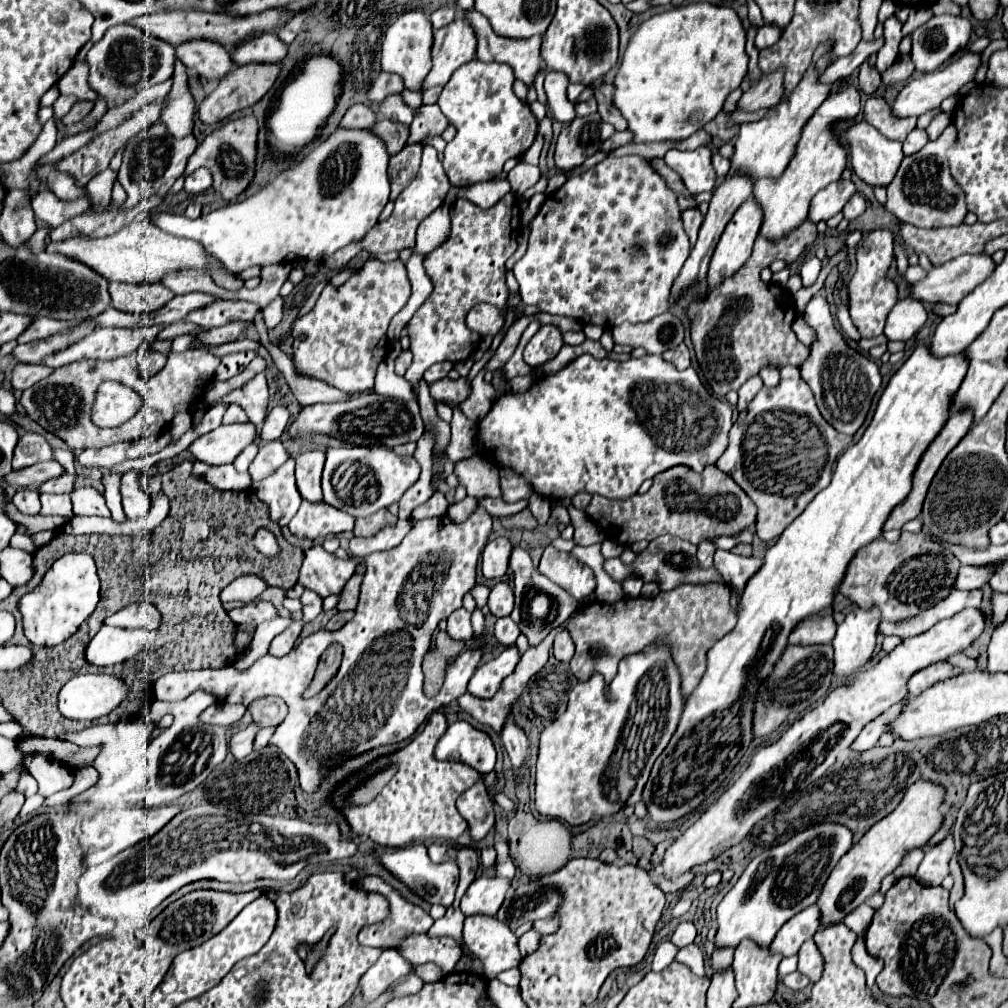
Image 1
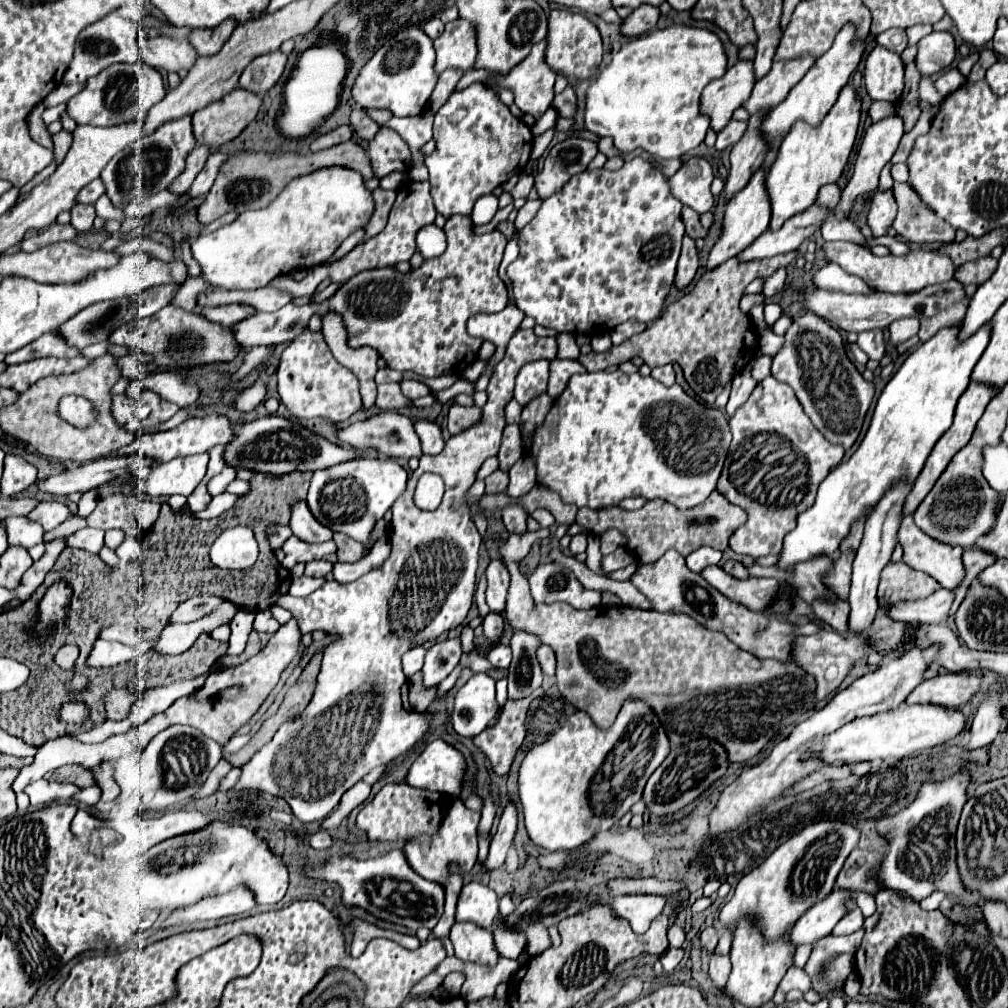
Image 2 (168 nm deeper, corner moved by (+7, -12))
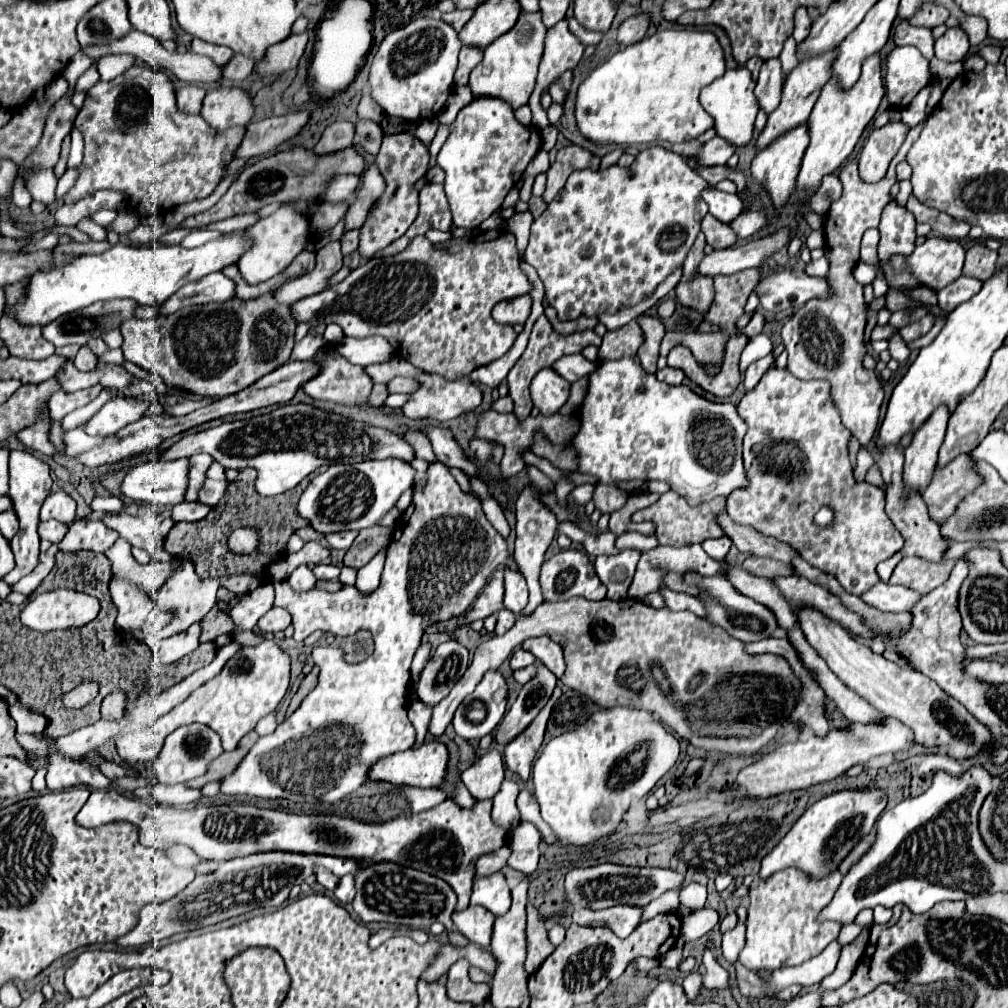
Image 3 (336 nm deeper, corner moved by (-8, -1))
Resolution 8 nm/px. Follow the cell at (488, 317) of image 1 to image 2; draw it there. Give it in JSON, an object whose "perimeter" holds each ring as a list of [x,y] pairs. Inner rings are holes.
{"perimeter":[[[513,301],[507,303],[507,307],[499,313],[491,315],[473,315],[467,321],[467,331],[473,337],[481,337],[485,341],[495,343],[496,352],[486,364],[487,370],[475,385],[475,391],[485,391],[494,367],[503,359],[507,343],[517,331],[519,323],[523,321],[523,311],[515,307]]]}

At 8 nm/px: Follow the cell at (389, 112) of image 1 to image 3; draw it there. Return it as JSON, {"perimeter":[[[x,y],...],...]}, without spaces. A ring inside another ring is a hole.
{"perimeter":[[[392,134],[382,140],[382,148],[376,156],[376,164],[386,180],[386,190],[378,198],[372,214],[368,214],[366,222],[360,228],[360,244],[358,252],[362,260],[372,260],[380,250],[384,250],[388,244],[392,244],[396,238],[400,238],[408,226],[418,216],[418,190],[416,182],[426,174],[428,170],[428,148],[424,142],[412,138],[410,134]]]}

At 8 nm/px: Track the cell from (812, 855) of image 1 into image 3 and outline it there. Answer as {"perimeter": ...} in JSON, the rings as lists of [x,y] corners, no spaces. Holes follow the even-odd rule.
{"perimeter":[[[878,788],[840,790],[820,798],[800,816],[800,820],[796,820],[792,830],[762,860],[760,878],[764,880],[788,866],[794,866],[812,878],[820,878],[836,870],[838,864],[844,860],[844,856],[858,844],[862,834],[868,834],[872,830],[876,818],[886,808],[886,802],[888,796]]]}

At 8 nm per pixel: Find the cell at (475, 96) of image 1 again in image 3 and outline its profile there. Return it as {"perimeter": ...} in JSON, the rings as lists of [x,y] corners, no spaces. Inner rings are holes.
{"perimeter":[[[478,98],[462,108],[436,160],[446,172],[444,192],[452,208],[454,226],[478,228],[500,210],[506,194],[522,178],[522,172],[540,150],[540,144],[540,132],[516,122],[510,104],[504,100]]]}

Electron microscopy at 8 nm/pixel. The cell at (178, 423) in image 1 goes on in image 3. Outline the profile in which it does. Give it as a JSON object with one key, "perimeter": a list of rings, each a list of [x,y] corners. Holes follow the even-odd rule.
{"perimeter":[[[114,398],[84,424],[84,432],[88,436],[112,436],[120,428],[140,420],[146,408],[148,404],[136,398]]]}

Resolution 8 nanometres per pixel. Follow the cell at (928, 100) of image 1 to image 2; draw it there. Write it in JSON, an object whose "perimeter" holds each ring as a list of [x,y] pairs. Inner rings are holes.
{"perimeter":[[[899,115],[885,117],[883,121],[877,121],[877,123],[873,123],[873,125],[867,129],[867,133],[865,133],[865,137],[863,137],[863,143],[861,143],[861,147],[859,147],[859,155],[857,155],[857,161],[855,161],[853,175],[851,175],[847,187],[843,189],[843,195],[841,195],[839,205],[835,207],[837,219],[847,219],[847,217],[849,217],[849,211],[851,211],[851,207],[853,207],[855,197],[861,195],[861,193],[869,193],[869,191],[873,189],[873,185],[875,185],[873,175],[879,175],[881,169],[885,167],[885,163],[893,157],[893,153],[895,153],[897,147],[899,147],[901,137],[903,137],[903,117],[899,117]]]}

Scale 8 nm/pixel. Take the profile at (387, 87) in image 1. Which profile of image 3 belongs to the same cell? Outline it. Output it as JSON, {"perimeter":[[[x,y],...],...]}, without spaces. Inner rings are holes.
{"perimeter":[[[360,120],[356,124],[356,144],[360,144],[368,154],[378,154],[382,144],[382,128],[376,122]]]}

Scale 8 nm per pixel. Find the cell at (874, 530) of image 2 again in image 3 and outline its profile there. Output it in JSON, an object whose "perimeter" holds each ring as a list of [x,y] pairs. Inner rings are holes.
{"perimeter":[[[938,408],[938,412],[932,414],[924,422],[924,428],[920,428],[920,432],[914,432],[912,444],[904,450],[904,456],[906,456],[906,462],[904,462],[904,484],[906,486],[912,486],[918,492],[928,486],[928,482],[932,478],[932,470],[936,466],[936,460],[938,460],[940,444],[944,440],[944,432],[946,432],[946,426],[948,426],[948,418],[950,418],[948,408]]]}

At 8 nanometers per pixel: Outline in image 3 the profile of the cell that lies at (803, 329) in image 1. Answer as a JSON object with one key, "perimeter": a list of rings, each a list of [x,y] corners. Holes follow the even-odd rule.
{"perimeter":[[[760,358],[760,360],[756,360],[756,362],[752,362],[750,366],[748,366],[748,370],[746,370],[746,374],[744,374],[744,388],[746,390],[752,390],[758,382],[760,382],[760,378],[762,378],[762,374],[770,368],[770,358]]]}

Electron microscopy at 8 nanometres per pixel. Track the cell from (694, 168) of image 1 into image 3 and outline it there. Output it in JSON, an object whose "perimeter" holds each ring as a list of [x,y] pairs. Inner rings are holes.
{"perimeter":[[[714,186],[704,190],[702,198],[710,206],[710,214],[724,224],[732,224],[732,220],[742,212],[742,200],[736,194],[720,192]]]}

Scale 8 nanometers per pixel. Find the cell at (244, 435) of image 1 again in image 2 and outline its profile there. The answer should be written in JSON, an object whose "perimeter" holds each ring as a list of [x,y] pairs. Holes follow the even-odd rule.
{"perimeter":[[[197,453],[187,457],[171,459],[169,463],[157,465],[143,483],[137,483],[137,489],[151,495],[189,495],[205,477],[209,463],[209,453]]]}

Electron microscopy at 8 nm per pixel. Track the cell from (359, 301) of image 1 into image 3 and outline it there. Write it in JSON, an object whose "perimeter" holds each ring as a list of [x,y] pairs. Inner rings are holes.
{"perimeter":[[[332,344],[320,348],[316,360],[324,366],[324,370],[302,386],[310,398],[348,406],[364,404],[372,390],[372,380],[364,374],[362,366],[350,364],[336,352],[336,346]]]}

